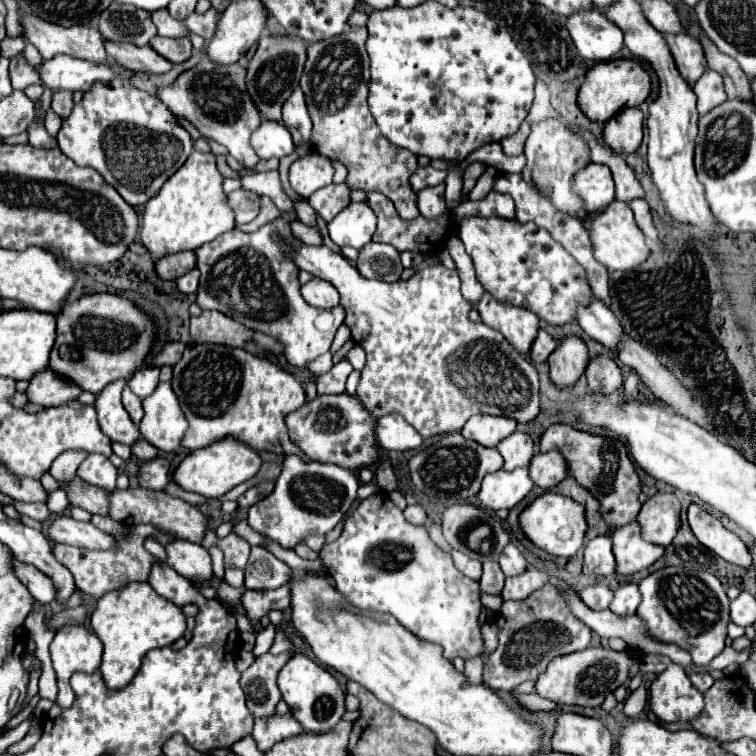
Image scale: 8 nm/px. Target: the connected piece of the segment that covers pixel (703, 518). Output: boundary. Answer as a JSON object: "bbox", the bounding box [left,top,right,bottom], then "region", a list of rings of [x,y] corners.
{"bbox":[687,504,751,568],"region":[[[697,504],[689,506],[687,516],[689,516],[689,526],[691,526],[693,534],[705,548],[713,550],[723,560],[737,564],[741,568],[751,566],[751,554],[749,554],[747,546],[743,544],[743,540],[739,536],[735,536],[733,532],[729,532],[715,516],[705,512]]]}

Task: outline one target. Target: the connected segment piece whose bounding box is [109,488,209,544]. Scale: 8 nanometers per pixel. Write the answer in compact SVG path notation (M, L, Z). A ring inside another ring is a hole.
M129 488L129 490L115 490L111 494L109 516L123 524L157 524L157 528L165 528L165 532L173 532L173 536L201 544L207 532L209 518L199 512L197 506L187 504L185 500L173 498L165 492L153 492L143 488Z

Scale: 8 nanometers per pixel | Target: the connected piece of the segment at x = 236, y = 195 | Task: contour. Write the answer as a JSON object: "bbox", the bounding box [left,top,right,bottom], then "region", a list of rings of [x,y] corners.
{"bbox":[229,190,259,224],"region":[[[235,190],[229,194],[229,206],[235,210],[235,220],[239,224],[251,222],[259,212],[259,196],[249,190]]]}

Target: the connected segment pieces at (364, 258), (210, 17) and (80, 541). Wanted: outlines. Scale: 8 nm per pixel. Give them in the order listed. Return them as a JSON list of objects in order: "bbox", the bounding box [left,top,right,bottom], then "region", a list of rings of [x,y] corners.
[{"bbox":[357,242,403,282],"region":[[[369,242],[359,250],[357,270],[365,278],[375,278],[383,282],[395,282],[401,278],[403,264],[399,252],[389,244]]]},{"bbox":[185,8,219,42],"region":[[[215,8],[207,10],[205,14],[197,14],[193,12],[187,20],[185,26],[193,32],[199,34],[201,38],[205,38],[205,42],[209,42],[213,38],[213,32],[217,30],[217,20],[219,20],[219,12]]]},{"bbox":[49,516,113,550],"region":[[[71,516],[55,518],[49,524],[49,536],[55,542],[85,548],[85,550],[113,548],[113,536],[101,532],[91,522],[77,522]]]}]

